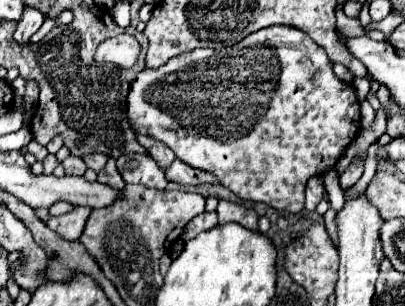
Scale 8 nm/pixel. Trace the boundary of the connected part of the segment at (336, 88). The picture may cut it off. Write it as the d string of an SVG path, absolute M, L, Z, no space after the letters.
M274 25L272 29L262 29L260 33L252 33L244 37L240 43L228 47L228 49L196 49L190 53L182 53L180 57L174 57L166 65L158 69L144 69L136 73L136 77L130 83L130 91L126 97L126 109L128 109L128 121L130 127L136 131L136 135L148 135L156 141L162 141L166 147L170 147L180 161L186 165L192 165L194 169L214 173L218 181L228 187L232 193L236 193L244 201L254 203L266 203L268 207L282 211L282 213L300 213L304 209L304 187L306 181L314 175L324 175L330 171L336 161L344 155L346 147L354 141L354 137L360 131L360 105L356 91L350 83L340 81L332 71L332 61L324 53L324 49L316 47L316 43L308 41L300 29L288 29L286 25Z

